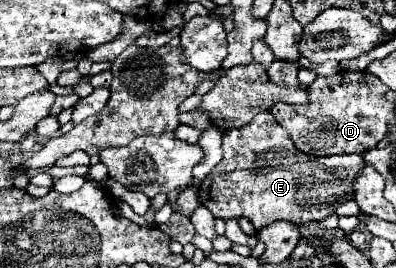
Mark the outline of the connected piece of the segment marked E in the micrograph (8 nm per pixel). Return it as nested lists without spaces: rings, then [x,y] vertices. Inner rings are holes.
[[[261,112],[253,118],[251,124],[243,128],[233,128],[223,132],[223,160],[213,168],[211,174],[199,184],[199,200],[207,206],[213,216],[229,220],[229,218],[247,218],[257,230],[269,226],[277,220],[289,220],[295,224],[303,224],[309,220],[323,220],[335,212],[335,208],[353,198],[353,184],[357,174],[361,174],[363,154],[343,154],[343,156],[323,156],[315,158],[303,154],[295,148],[291,136],[271,112]]]

